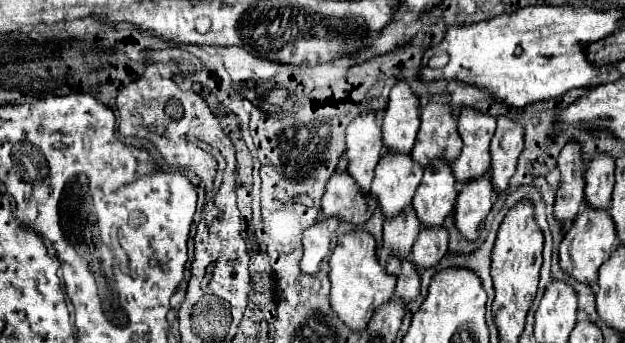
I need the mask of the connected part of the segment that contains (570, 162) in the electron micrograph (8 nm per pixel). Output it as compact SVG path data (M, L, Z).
M568 141L558 157L558 169L562 173L556 193L554 215L560 223L572 221L584 201L584 161L582 149L576 141Z

